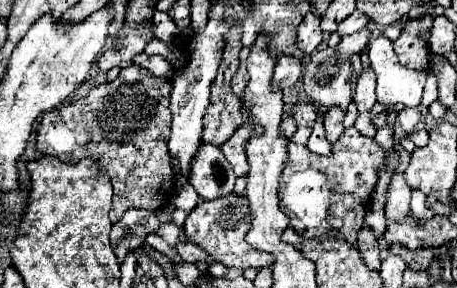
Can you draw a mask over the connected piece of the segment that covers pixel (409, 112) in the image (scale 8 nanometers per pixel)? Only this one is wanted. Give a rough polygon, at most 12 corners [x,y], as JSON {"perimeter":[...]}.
{"perimeter":[[419,109],[399,111],[399,123],[405,131],[417,129]]}

